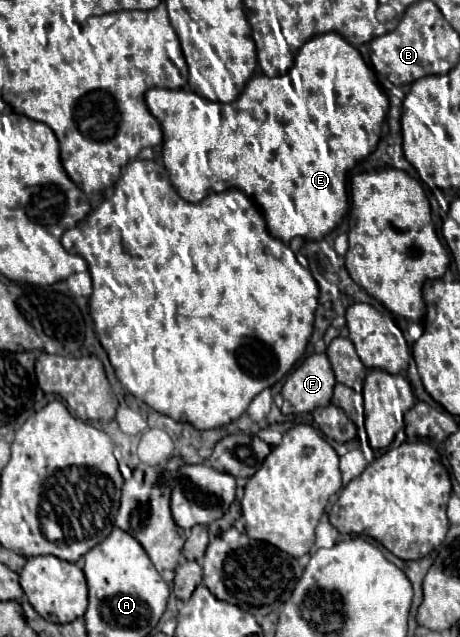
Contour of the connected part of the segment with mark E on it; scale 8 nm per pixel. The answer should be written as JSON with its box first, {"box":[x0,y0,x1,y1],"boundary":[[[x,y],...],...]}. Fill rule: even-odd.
{"box":[145,32,389,244],"boundary":[[[335,32],[317,34],[303,44],[288,74],[273,78],[252,77],[231,104],[211,102],[195,92],[165,88],[151,88],[145,100],[151,114],[161,122],[165,136],[163,162],[179,196],[187,202],[201,202],[203,196],[211,192],[239,188],[259,206],[269,234],[285,244],[295,236],[321,240],[339,226],[349,208],[345,180],[357,162],[375,152],[381,138],[381,124],[389,112],[389,98],[377,84],[375,72],[365,64],[361,54]]]}

